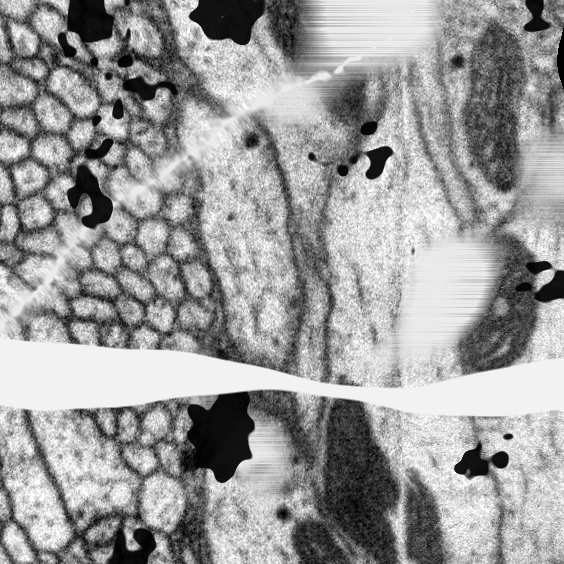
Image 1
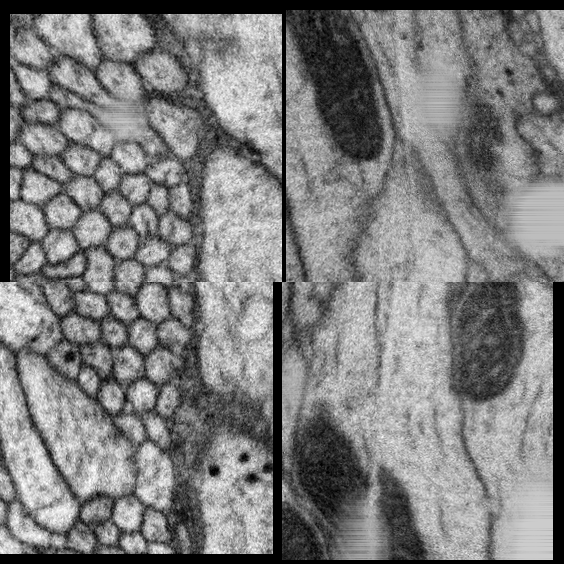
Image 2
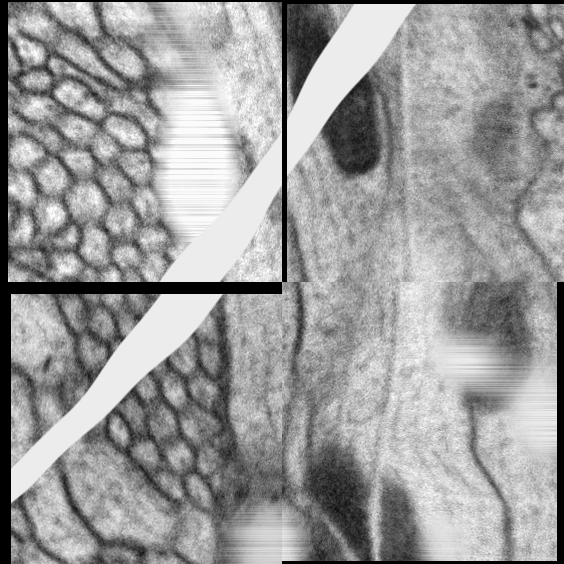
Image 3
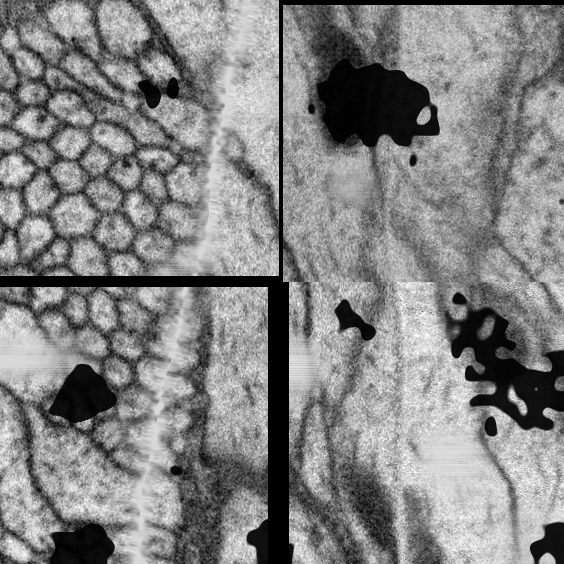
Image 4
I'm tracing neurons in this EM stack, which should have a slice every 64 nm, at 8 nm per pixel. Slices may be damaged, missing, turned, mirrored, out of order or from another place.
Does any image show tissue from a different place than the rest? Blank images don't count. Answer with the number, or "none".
none

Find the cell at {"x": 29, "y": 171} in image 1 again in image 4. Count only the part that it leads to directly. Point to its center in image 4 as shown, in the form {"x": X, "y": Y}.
{"x": 40, "y": 194}

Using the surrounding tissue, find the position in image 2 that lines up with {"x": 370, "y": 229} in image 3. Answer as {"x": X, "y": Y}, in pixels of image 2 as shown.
{"x": 377, "y": 215}

